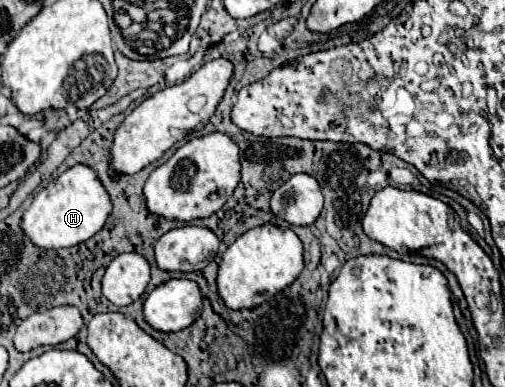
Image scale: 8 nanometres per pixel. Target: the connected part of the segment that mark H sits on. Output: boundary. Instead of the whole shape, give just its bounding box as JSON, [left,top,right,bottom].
[20,165,112,251]

